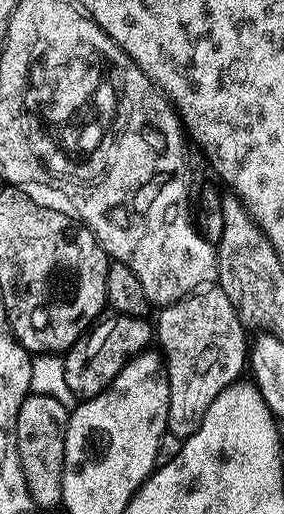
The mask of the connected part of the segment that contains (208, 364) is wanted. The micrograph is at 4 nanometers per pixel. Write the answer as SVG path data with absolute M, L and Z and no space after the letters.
M217 285L199 289L192 295L165 304L156 319L156 343L164 360L166 376L168 377L168 421L166 426L169 434L186 439L196 429L200 429L200 421L204 421L204 413L208 413L208 405L224 393L233 383L239 382L238 375L248 367L248 334L231 301L225 296L222 288Z

